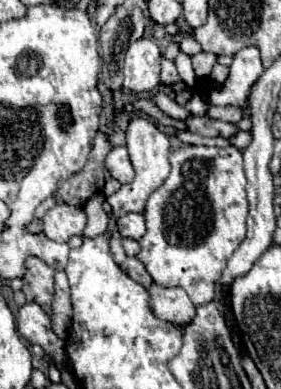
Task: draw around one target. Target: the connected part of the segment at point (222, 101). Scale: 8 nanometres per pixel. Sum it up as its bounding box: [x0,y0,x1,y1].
[207,47,263,105]

